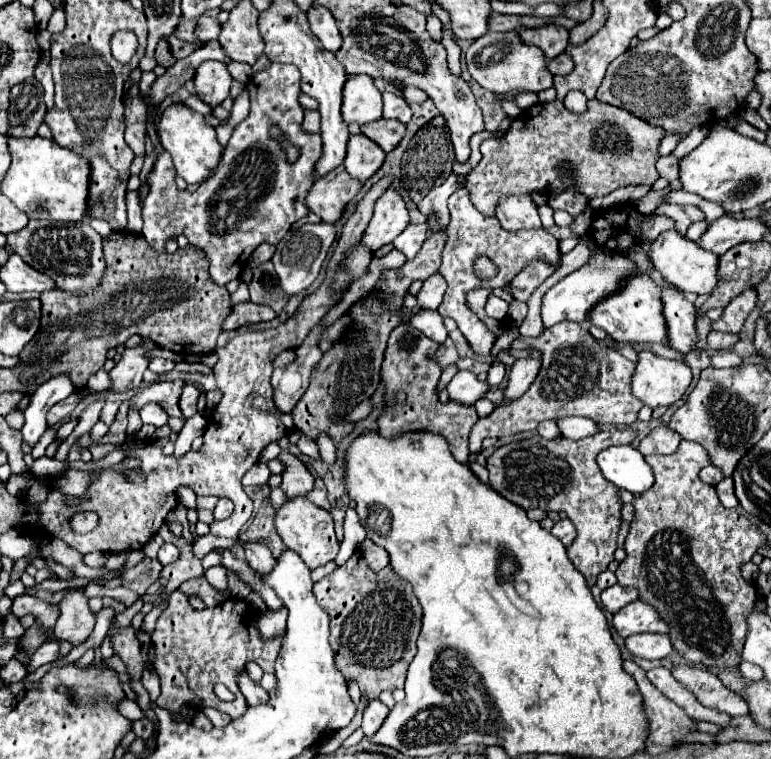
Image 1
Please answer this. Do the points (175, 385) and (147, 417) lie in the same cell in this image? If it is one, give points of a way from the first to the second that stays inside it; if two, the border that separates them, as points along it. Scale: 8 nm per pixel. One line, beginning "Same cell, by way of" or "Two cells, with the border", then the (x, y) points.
Two cells, with the border (139, 409), (142, 408), (142, 406), (144, 406), (144, 404), (147, 404), (148, 402), (156, 401), (168, 413), (169, 417)

